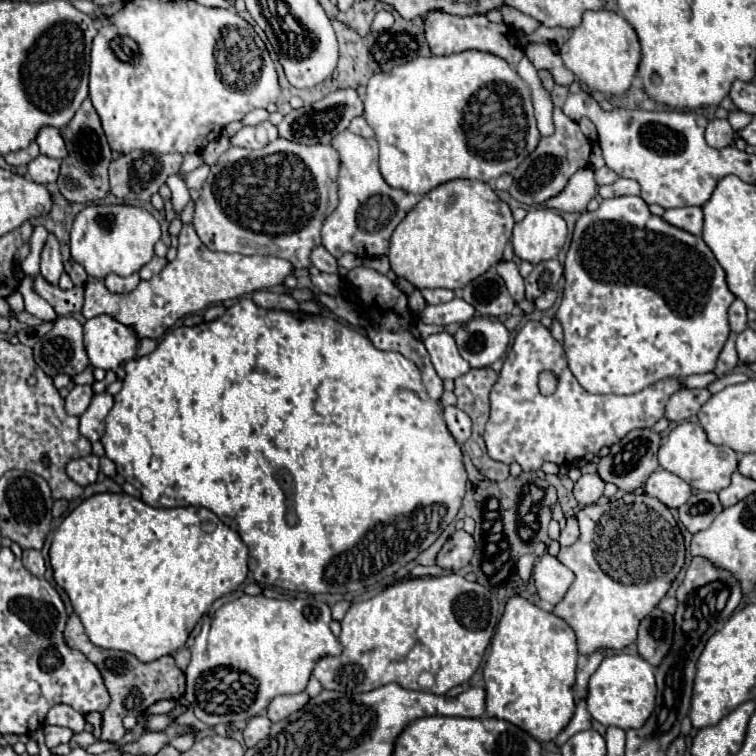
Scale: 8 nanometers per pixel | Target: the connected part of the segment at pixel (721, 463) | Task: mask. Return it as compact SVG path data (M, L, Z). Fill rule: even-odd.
M683 422L671 430L665 442L659 448L659 464L661 468L673 472L681 480L685 480L691 488L703 492L719 492L729 486L731 474L737 470L739 456L729 446L711 444L705 430L699 424Z

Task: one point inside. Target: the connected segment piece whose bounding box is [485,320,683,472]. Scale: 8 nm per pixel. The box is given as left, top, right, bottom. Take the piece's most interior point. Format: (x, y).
(526, 427)

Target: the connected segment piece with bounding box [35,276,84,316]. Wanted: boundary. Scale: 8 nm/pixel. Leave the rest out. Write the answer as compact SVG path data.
M43 276L35 278L35 292L43 296L59 316L71 316L81 312L84 303L84 288L74 287L71 290L61 290L55 284L49 284Z

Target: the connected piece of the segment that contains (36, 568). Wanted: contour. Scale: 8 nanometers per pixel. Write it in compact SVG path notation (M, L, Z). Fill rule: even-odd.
M23 550L23 564L31 574L39 578L45 574L45 560L39 550Z

